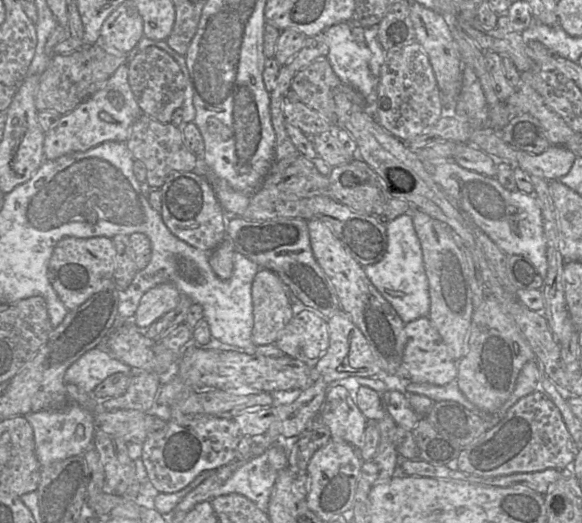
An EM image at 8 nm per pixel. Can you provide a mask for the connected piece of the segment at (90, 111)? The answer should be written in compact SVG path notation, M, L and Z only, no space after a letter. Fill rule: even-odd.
M121 64L105 86L87 98L71 112L62 115L45 133L43 152L45 160L54 160L65 154L84 152L106 141L126 142L131 127L144 114L128 83L128 64Z

